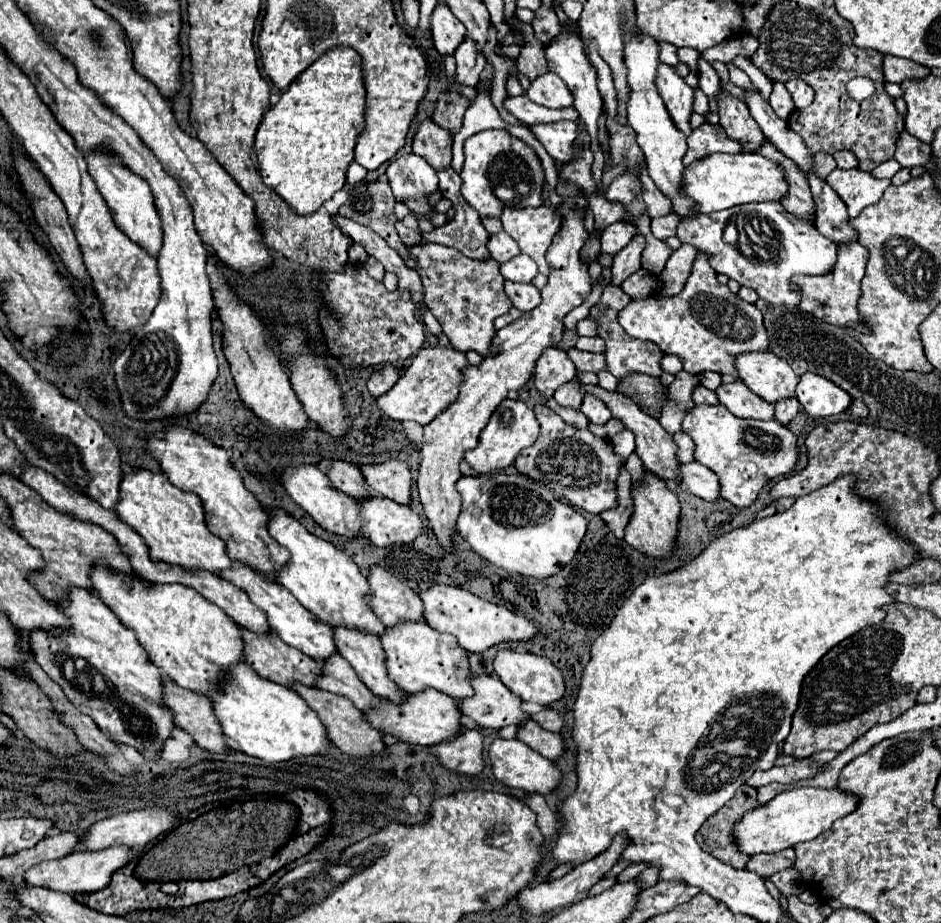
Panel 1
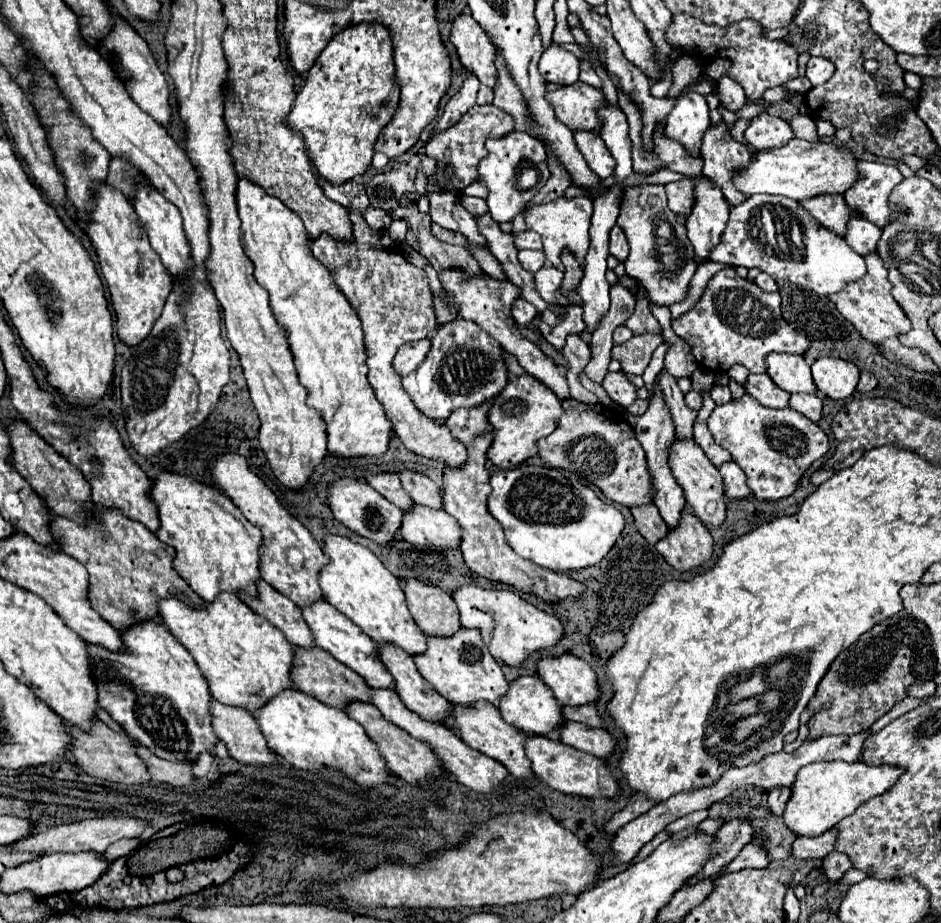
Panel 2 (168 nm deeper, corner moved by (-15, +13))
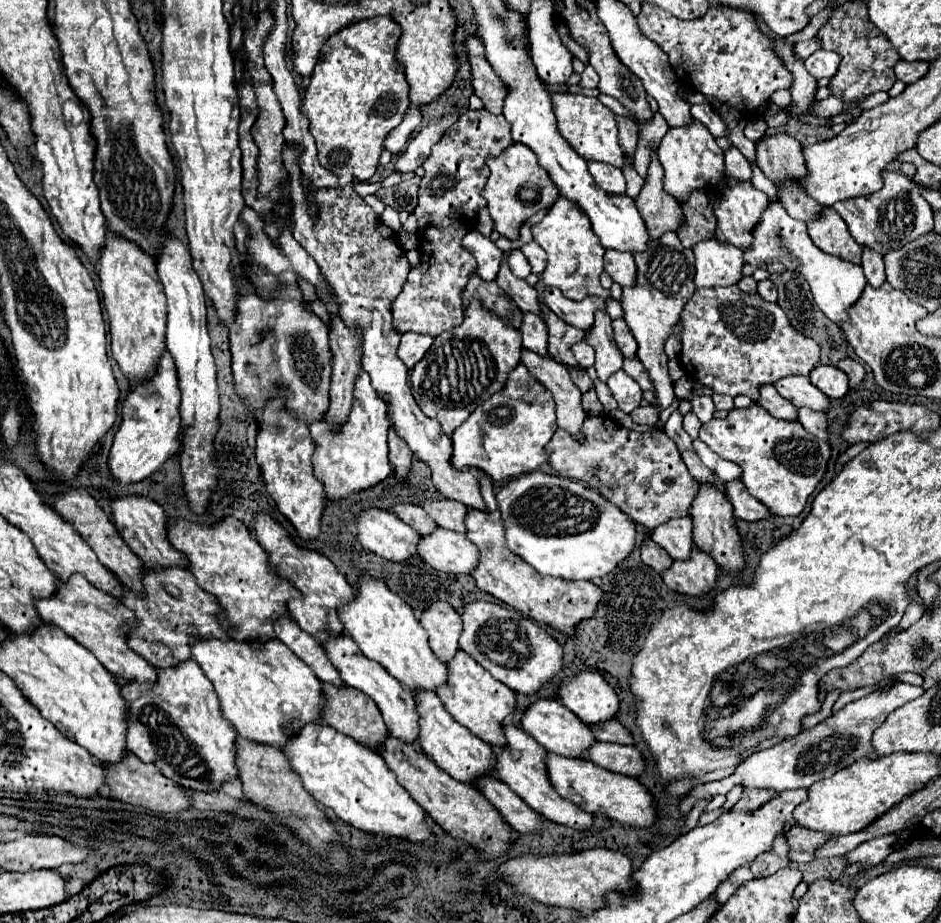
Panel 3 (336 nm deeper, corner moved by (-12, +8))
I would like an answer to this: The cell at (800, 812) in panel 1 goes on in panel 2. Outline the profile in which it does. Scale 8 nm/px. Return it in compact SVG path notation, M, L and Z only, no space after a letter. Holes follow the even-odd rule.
M820 762L810 764L798 772L796 784L792 788L792 798L784 810L784 822L798 836L820 836L834 828L840 820L850 816L866 800L888 792L896 780L904 774L898 766L868 766L864 762Z

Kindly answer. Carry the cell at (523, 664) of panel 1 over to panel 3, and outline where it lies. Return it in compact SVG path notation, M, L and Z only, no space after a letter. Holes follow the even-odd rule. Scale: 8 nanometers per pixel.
M579 673L559 683L559 701L585 723L601 723L615 717L619 699L613 687L597 673Z

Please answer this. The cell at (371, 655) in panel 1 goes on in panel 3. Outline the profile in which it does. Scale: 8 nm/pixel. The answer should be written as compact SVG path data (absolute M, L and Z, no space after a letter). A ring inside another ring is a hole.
M417 689L411 691L417 703L419 711L419 747L423 749L425 755L429 755L443 771L447 771L451 777L463 783L471 783L473 777L479 775L493 775L493 765L495 765L495 751L491 745L469 733L463 725L459 725L443 707L439 697L433 691Z

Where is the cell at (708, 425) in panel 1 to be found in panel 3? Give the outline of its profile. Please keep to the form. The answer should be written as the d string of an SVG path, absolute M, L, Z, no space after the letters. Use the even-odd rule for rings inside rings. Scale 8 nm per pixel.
M757 403L745 409L733 409L725 419L711 419L701 427L699 439L711 451L717 451L719 457L741 465L741 481L747 491L773 515L799 515L807 497L827 471L827 461L831 457L827 441L807 433L799 421L775 419Z

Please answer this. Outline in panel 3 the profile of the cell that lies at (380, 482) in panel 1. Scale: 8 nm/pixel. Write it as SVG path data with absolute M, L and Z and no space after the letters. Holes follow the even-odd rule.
M425 499L421 501L421 507L439 527L465 533L465 523L463 523L467 511L465 505L449 499Z

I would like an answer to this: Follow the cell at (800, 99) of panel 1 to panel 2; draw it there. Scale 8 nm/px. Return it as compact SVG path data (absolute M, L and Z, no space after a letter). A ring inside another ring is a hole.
M812 56L806 66L806 78L812 82L812 86L820 86L832 78L834 70L836 70L836 66L828 58Z

